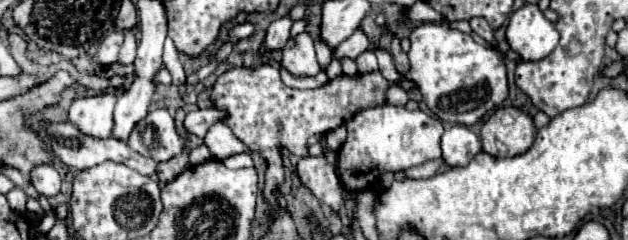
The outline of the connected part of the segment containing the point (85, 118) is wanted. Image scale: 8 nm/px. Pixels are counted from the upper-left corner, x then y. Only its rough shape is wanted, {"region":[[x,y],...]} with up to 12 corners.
{"region":[[114,93],[76,99],[70,123],[98,139],[112,135]]}

